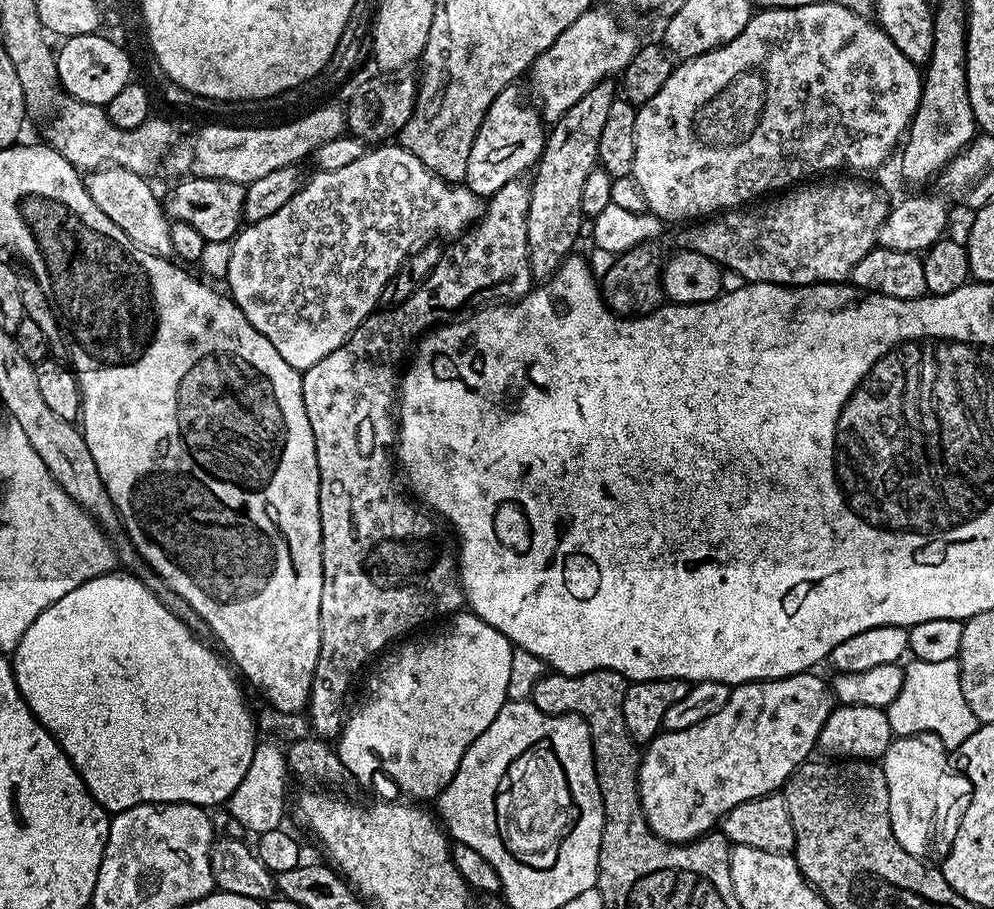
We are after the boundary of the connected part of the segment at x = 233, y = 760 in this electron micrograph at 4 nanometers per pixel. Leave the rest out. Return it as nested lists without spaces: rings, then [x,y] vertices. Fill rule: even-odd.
[[[116,575],[99,576],[70,590],[66,598],[58,598],[58,602],[42,610],[42,614],[38,614],[38,618],[30,622],[30,626],[16,643],[14,655],[10,660],[18,690],[24,701],[28,703],[28,709],[36,716],[36,721],[60,743],[60,749],[76,767],[76,773],[84,779],[84,784],[92,792],[92,797],[109,813],[115,814],[139,804],[223,805],[234,794],[234,790],[238,789],[238,784],[246,778],[246,770],[250,770],[250,758],[254,758],[254,750],[258,743],[256,720],[248,709],[248,700],[244,697],[243,690],[240,689],[241,681],[237,673],[223,659],[220,661],[196,637],[197,633],[193,629],[183,624],[161,602],[157,593],[145,586],[139,575]]]

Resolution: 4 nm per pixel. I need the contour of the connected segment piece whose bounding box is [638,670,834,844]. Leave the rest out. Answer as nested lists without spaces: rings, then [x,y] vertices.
[[[809,670],[793,676],[783,676],[781,680],[751,680],[749,684],[737,684],[729,691],[726,706],[722,706],[722,710],[714,710],[714,714],[710,714],[710,718],[702,718],[702,722],[698,722],[686,730],[674,730],[673,732],[664,730],[653,736],[643,749],[638,770],[638,794],[644,818],[648,821],[648,829],[661,840],[667,840],[669,844],[686,844],[697,840],[706,832],[713,831],[723,821],[725,814],[734,810],[734,806],[742,806],[742,802],[750,802],[759,796],[770,796],[777,790],[783,789],[793,772],[813,755],[813,753],[811,754],[812,748],[814,752],[820,739],[822,726],[826,722],[826,718],[830,718],[834,707],[834,697],[829,681],[815,676],[816,674],[815,671]]]

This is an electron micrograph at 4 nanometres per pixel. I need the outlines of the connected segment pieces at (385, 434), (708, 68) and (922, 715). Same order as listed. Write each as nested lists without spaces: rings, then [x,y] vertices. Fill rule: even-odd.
[[[523,179],[506,182],[506,186],[502,186],[502,190],[498,190],[494,195],[487,197],[484,212],[480,215],[479,220],[463,236],[453,239],[449,243],[452,245],[446,248],[446,254],[441,255],[438,266],[434,266],[434,270],[430,270],[426,282],[418,290],[414,290],[414,294],[410,294],[408,300],[404,300],[395,306],[385,307],[385,312],[383,310],[373,312],[371,316],[366,317],[353,330],[348,341],[338,350],[326,354],[326,358],[322,358],[322,362],[314,362],[314,366],[303,369],[300,378],[302,382],[302,402],[306,402],[306,418],[310,418],[310,430],[314,434],[314,450],[318,458],[318,474],[320,475],[318,502],[320,503],[320,545],[322,546],[322,574],[324,575],[322,578],[322,606],[320,607],[320,649],[318,650],[318,662],[314,666],[312,689],[310,690],[310,698],[308,699],[308,707],[306,709],[306,717],[308,716],[309,722],[312,723],[313,729],[311,728],[311,731],[319,739],[332,742],[339,737],[340,729],[343,728],[346,719],[344,699],[348,696],[348,687],[352,684],[352,676],[359,674],[360,667],[364,663],[367,665],[373,658],[379,657],[393,642],[415,633],[417,629],[424,626],[419,626],[419,624],[424,624],[427,620],[434,619],[435,616],[447,618],[465,607],[464,590],[460,586],[460,574],[458,571],[458,552],[454,547],[453,541],[452,544],[448,541],[447,534],[440,532],[441,521],[431,511],[421,507],[419,503],[413,502],[411,499],[408,499],[409,501],[403,500],[396,493],[396,484],[392,481],[392,464],[394,468],[392,447],[398,439],[398,424],[394,419],[394,409],[398,404],[398,385],[402,379],[402,365],[405,363],[406,357],[409,355],[410,349],[417,338],[433,331],[437,326],[449,323],[459,313],[456,311],[459,308],[466,307],[467,304],[488,306],[493,302],[515,302],[521,300],[526,293],[532,291],[534,281],[532,279],[532,271],[530,270],[530,262],[528,261],[528,239],[526,238],[526,222],[528,221],[531,193],[531,187]]]
[[[814,2],[810,6],[794,6],[793,8],[765,8],[753,14],[750,18],[750,22],[746,26],[746,30],[742,30],[742,34],[738,34],[738,38],[734,38],[730,42],[726,42],[722,46],[718,46],[698,58],[677,63],[675,67],[673,67],[670,78],[666,78],[666,83],[662,85],[662,90],[658,90],[658,94],[654,94],[654,98],[650,98],[650,102],[646,102],[637,107],[636,121],[634,122],[634,166],[632,167],[630,179],[638,184],[638,190],[642,192],[642,198],[644,199],[645,209],[662,222],[668,222],[668,220],[688,220],[684,222],[696,222],[701,218],[715,217],[725,210],[739,209],[749,202],[759,201],[769,194],[776,194],[781,190],[787,190],[801,182],[807,181],[809,178],[815,177],[817,174],[835,173],[832,171],[834,171],[835,168],[842,167],[843,164],[848,168],[853,168],[853,170],[856,171],[853,173],[868,174],[864,172],[870,171],[871,168],[880,168],[887,162],[888,155],[892,152],[892,147],[894,147],[896,143],[897,147],[897,145],[901,143],[902,137],[907,133],[908,124],[912,121],[912,116],[915,114],[916,107],[920,101],[921,83],[921,69],[914,62],[910,62],[910,58],[906,58],[906,54],[902,54],[902,50],[898,50],[898,46],[894,46],[894,42],[890,42],[890,38],[880,29],[879,24],[873,22],[867,15],[850,10],[845,7],[842,2],[836,2],[836,4],[820,4],[820,2]]]
[[[912,658],[903,665],[903,669],[902,690],[886,710],[893,737],[920,736],[929,732],[943,742],[945,749],[958,750],[978,727],[974,710],[966,706],[966,698],[962,695],[959,659],[922,662]]]

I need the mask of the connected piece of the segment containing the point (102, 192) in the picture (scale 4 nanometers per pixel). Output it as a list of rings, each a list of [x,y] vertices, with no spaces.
[[[111,166],[98,168],[84,176],[84,185],[90,198],[94,198],[94,206],[98,206],[98,210],[102,210],[114,226],[121,228],[140,248],[153,252],[155,256],[168,258],[172,256],[172,224],[164,214],[161,197],[158,192],[156,196],[155,190],[148,184],[151,183],[143,176]]]

